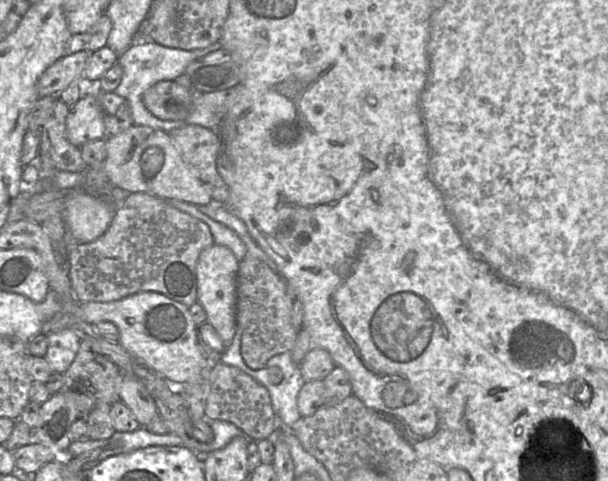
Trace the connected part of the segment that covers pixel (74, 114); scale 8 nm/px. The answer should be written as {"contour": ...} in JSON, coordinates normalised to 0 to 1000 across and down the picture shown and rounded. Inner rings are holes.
{"contour":[[[138,193],[109,243],[109,283],[127,306],[161,289],[174,289],[168,229],[158,195]]]}

